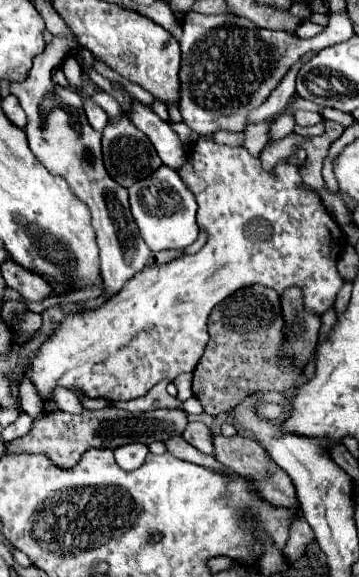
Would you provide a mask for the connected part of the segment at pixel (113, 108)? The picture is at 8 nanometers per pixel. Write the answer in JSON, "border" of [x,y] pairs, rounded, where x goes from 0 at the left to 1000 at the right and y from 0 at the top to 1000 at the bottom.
{"border":[[[273,158],[267,165],[256,165],[256,175],[267,175],[306,203],[323,203],[323,199],[340,199],[345,196],[340,185],[329,182],[329,175],[312,165],[301,165],[295,158]]]}

